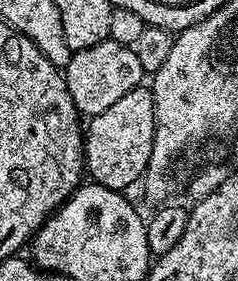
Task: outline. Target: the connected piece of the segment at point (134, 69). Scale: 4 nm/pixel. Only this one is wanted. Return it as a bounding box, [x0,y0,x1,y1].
[64,38,144,117]

